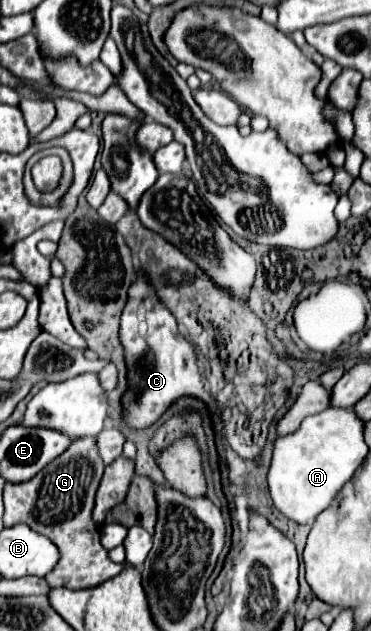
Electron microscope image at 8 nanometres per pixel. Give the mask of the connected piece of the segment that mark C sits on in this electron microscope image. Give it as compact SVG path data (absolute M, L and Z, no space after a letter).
M138 278L130 286L128 304L122 312L120 322L120 344L124 348L128 380L128 388L124 390L120 402L122 420L128 428L150 428L178 398L192 396L198 400L206 400L200 382L202 374L196 366L194 346L178 334L174 316L162 306L162 302L158 302L154 290L150 290L144 278Z

